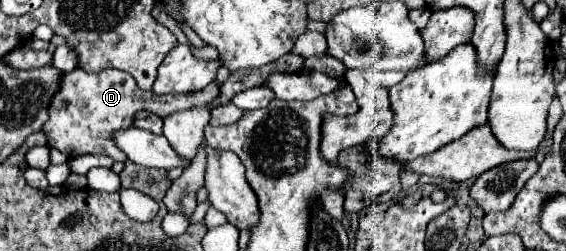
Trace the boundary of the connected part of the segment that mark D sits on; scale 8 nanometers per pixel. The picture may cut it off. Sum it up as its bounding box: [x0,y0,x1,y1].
[42,69,220,161]

